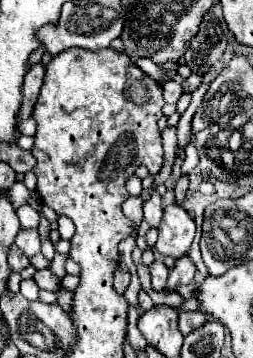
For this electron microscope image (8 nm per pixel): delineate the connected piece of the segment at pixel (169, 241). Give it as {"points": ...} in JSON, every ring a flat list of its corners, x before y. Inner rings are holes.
{"points":[[170,204,164,208,164,218,158,226,158,242,154,248,164,256,182,258,194,240,194,232,196,224,192,216,182,206]]}

